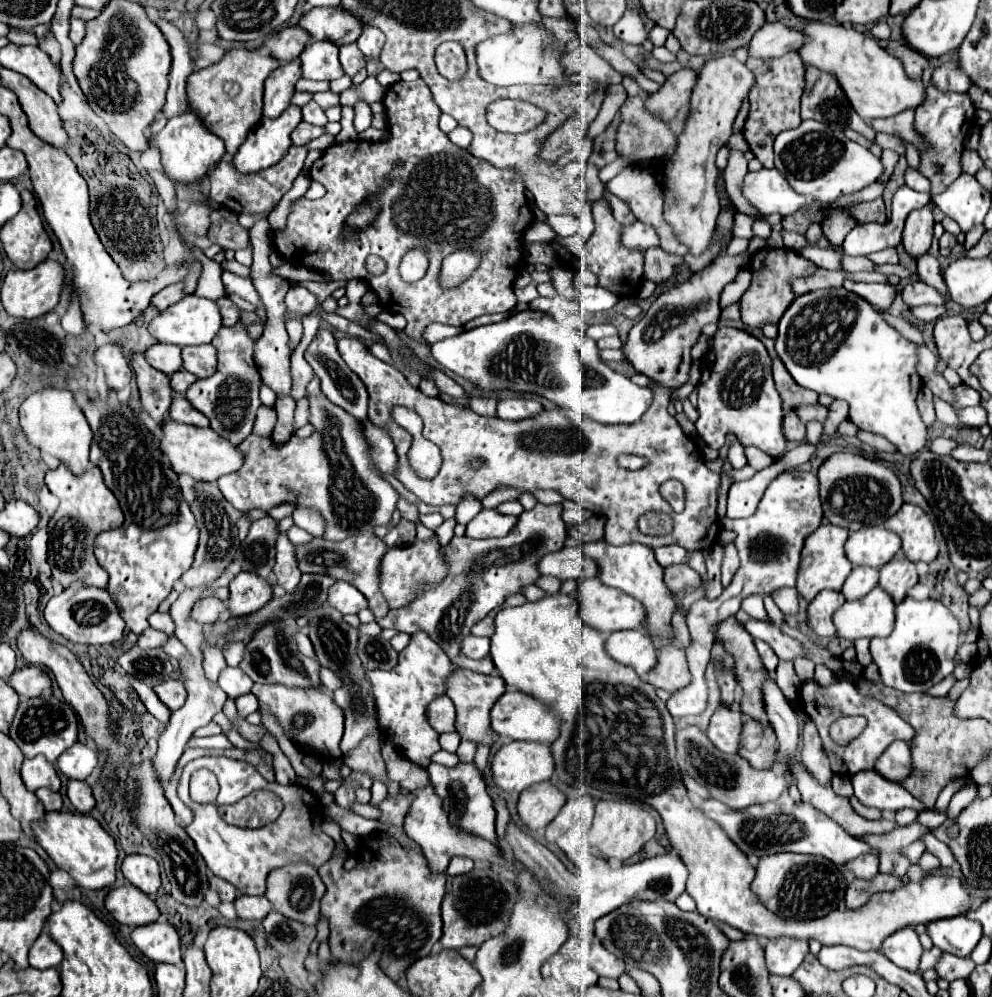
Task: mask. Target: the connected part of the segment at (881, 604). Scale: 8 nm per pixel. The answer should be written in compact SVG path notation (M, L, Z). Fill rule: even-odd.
M876 587L858 601L846 601L832 617L836 635L848 641L860 637L888 637L894 627L894 601Z

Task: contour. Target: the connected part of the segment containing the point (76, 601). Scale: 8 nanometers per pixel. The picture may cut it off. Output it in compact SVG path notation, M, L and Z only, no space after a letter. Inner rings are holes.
M72 583L62 593L54 595L44 609L44 619L56 633L70 639L72 643L106 645L122 641L124 637L124 619L120 617L110 593L98 587L84 587L84 583Z

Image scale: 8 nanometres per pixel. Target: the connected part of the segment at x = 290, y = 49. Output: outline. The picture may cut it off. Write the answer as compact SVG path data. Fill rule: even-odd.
M296 25L296 27L288 27L270 35L264 41L264 47L278 61L292 61L304 51L308 41L310 41L310 35L302 31L302 27Z

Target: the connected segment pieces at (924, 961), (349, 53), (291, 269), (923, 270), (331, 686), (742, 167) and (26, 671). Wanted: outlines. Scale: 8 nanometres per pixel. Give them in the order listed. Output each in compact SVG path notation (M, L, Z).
M935 946L932 949L925 951L922 954L922 957L920 960L920 965L919 965L920 970L933 969L940 957L941 953L942 953L942 951Z
M348 43L340 47L340 63L344 67L344 73L354 77L366 65L366 59L364 55L360 55L360 49L356 47L356 43Z
M284 263L282 266L274 269L274 274L284 277L284 279L298 283L305 281L306 279L315 282L330 282L331 277L328 274L322 274L312 269L306 269L306 267L296 267L290 263Z
M924 255L924 257L918 259L918 279L922 283L928 283L930 287L936 287L942 295L948 293L946 283L944 283L944 279L940 275L940 263L932 255Z
M320 669L320 681L328 691L336 691L336 687L340 687L340 679L334 671L330 669Z
M730 149L730 159L728 159L728 165L722 173L724 173L724 181L726 181L726 191L732 199L732 203L738 207L738 211L746 213L754 219L760 219L756 209L742 197L742 191L740 191L742 179L748 173L748 161L744 159L744 153L740 153L738 149Z
M26 665L14 671L14 675L10 677L10 685L20 697L30 699L30 697L40 697L44 689L50 689L50 677L40 667Z

